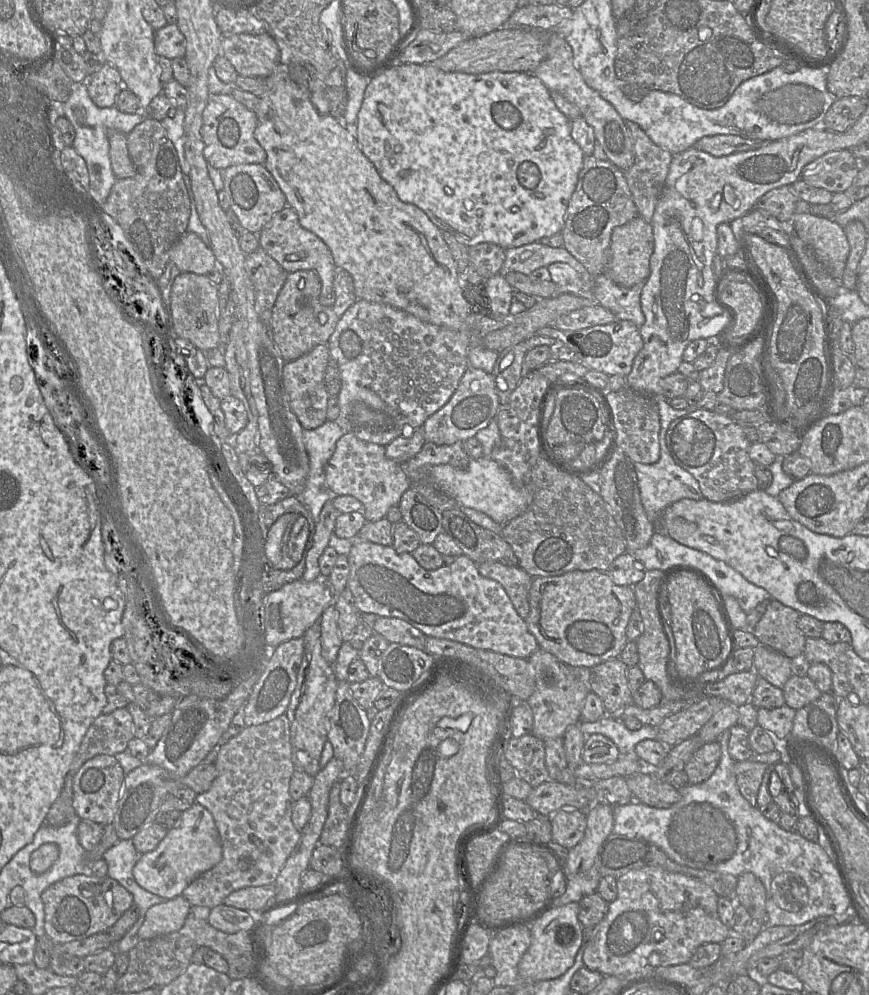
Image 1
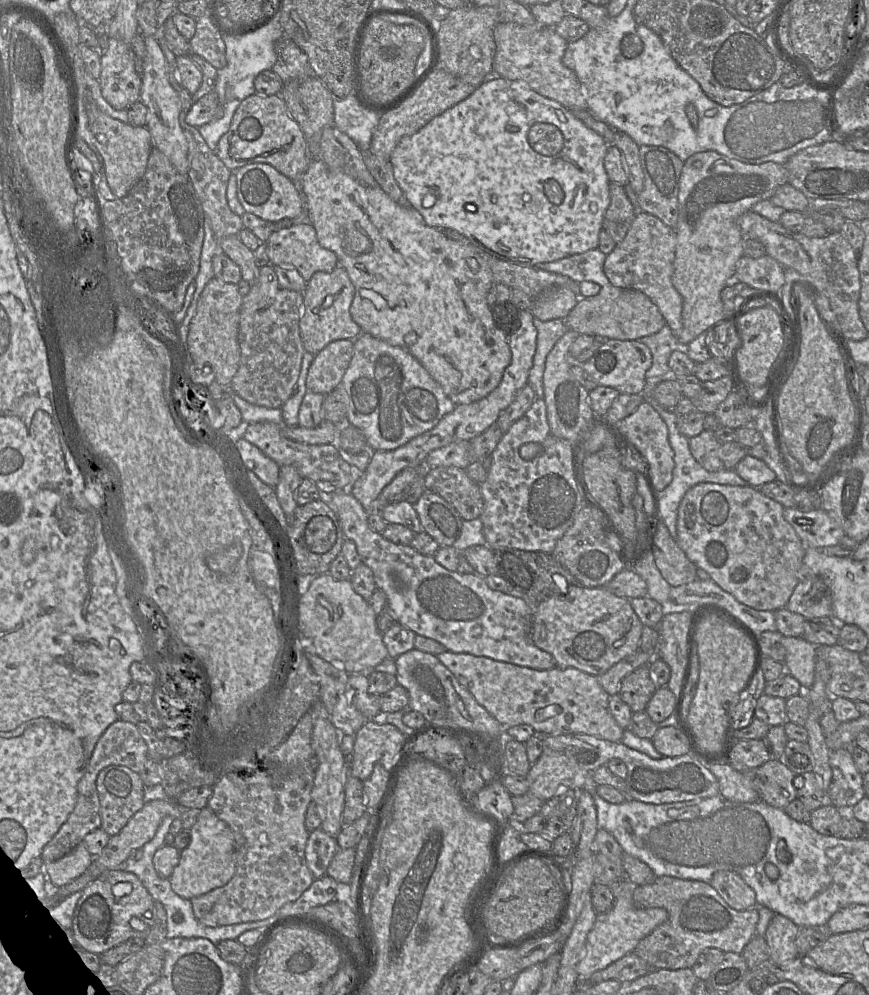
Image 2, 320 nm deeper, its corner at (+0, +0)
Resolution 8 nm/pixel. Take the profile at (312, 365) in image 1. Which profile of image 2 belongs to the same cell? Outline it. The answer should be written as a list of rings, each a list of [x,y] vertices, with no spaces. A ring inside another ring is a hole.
[[[341,339],[329,343],[315,355],[307,374],[307,392],[327,395],[342,381],[351,362],[354,340]]]

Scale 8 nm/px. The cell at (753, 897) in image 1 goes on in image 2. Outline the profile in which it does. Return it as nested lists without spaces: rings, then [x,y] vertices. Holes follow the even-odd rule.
[[[781,914],[773,916],[764,935],[771,962],[783,964],[798,956],[795,939],[799,930],[800,927],[789,918]]]

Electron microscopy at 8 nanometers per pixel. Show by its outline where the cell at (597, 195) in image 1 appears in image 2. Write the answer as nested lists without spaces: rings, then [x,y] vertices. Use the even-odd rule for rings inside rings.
[[[610,182],[610,204],[605,212],[603,219],[603,229],[610,234],[616,243],[621,242],[637,213],[628,198],[622,185]]]

